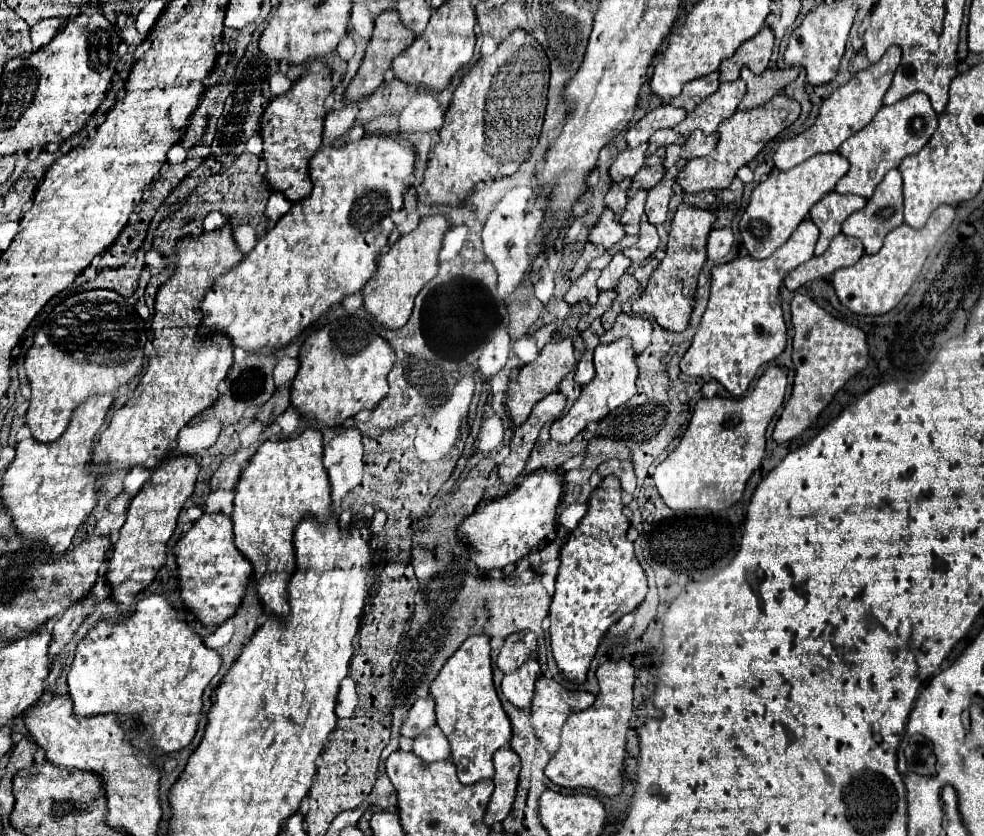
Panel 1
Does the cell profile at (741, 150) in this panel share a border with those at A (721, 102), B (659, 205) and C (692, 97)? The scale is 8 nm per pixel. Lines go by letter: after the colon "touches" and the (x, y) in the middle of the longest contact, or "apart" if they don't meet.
A: touches (725, 118)
B: touches (680, 170)
C: apart

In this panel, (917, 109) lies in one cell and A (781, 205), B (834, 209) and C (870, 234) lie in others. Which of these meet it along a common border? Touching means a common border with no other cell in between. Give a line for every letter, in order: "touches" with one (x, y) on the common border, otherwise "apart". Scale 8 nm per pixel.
A: touches (847, 171)
B: touches (851, 194)
C: touches (881, 181)

